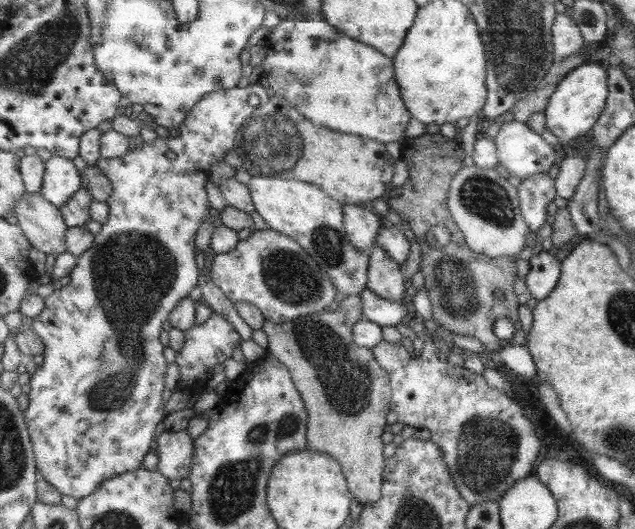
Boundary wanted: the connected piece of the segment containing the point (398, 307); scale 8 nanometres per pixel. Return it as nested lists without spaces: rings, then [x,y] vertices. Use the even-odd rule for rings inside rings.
[[[370,287],[362,293],[362,296],[366,318],[377,322],[380,326],[399,326],[409,316],[409,306],[405,306],[405,302],[387,300],[387,298],[383,298],[383,296],[379,296],[377,292],[371,290]]]

